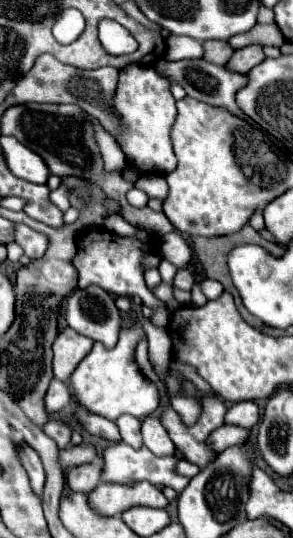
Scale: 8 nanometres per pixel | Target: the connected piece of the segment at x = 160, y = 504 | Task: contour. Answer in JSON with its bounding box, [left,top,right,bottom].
[88,482,168,518]

